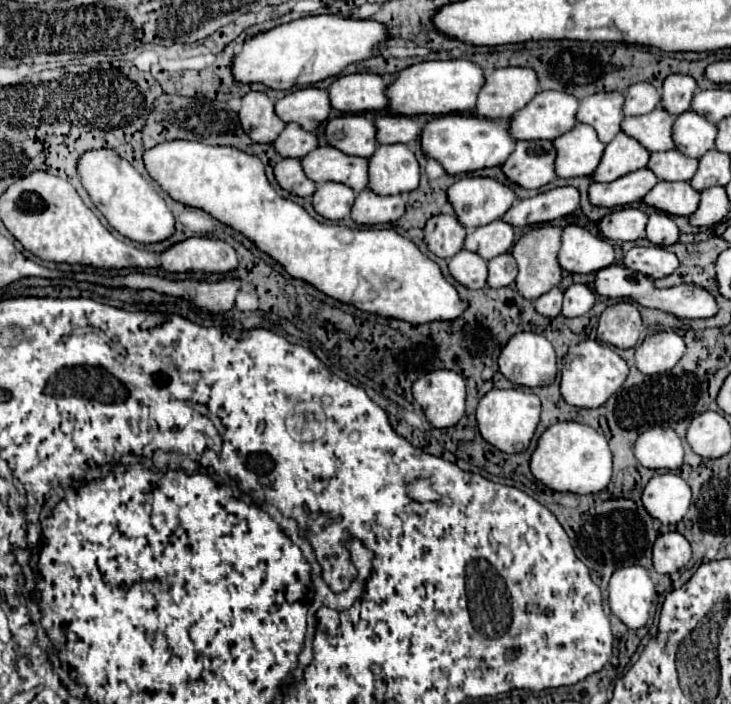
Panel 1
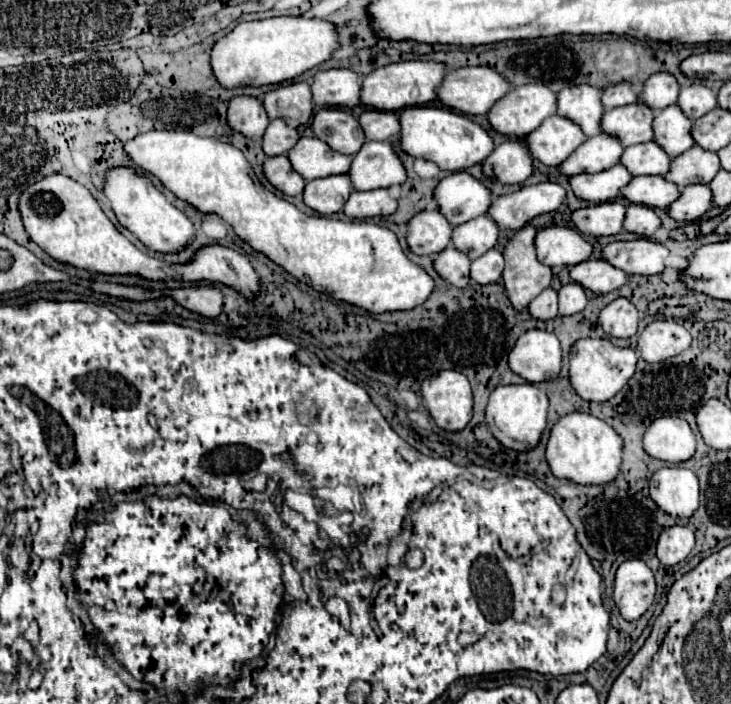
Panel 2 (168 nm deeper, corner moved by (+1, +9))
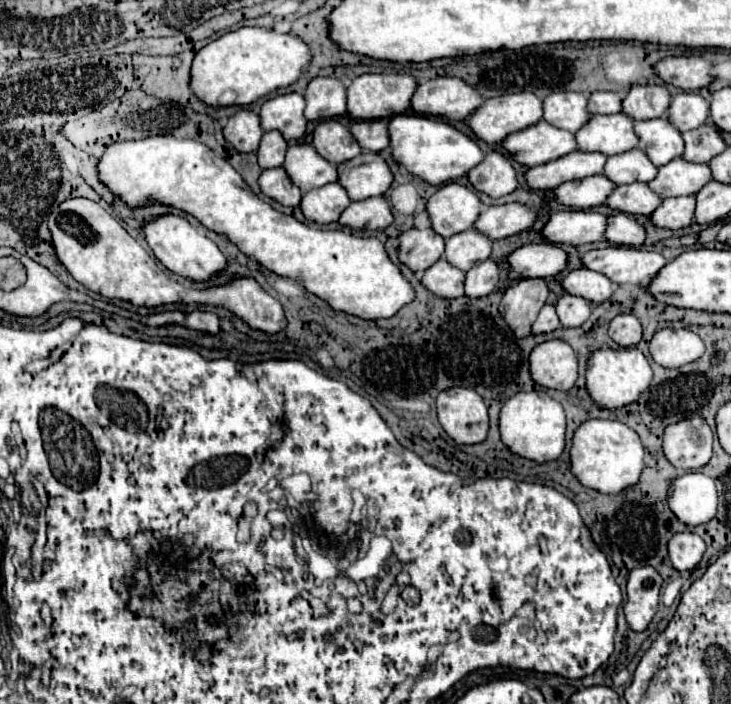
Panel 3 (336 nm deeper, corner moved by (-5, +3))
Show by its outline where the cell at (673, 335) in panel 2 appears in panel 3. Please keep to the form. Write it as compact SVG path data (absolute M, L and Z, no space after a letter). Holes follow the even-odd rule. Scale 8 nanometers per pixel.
M662 329L650 339L648 349L658 365L682 367L704 353L704 343L690 329Z

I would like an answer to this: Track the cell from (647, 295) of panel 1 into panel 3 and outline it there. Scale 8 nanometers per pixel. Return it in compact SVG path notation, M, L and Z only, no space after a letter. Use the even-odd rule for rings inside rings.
M586 267L570 271L564 277L562 287L568 293L584 297L586 301L594 301L594 303L604 303L614 293L614 283L606 275L598 271L590 271Z

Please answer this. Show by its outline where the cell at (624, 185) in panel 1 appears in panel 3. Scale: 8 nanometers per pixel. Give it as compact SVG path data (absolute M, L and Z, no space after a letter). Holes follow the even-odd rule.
M592 175L590 179L562 183L562 187L554 189L554 193L562 205L576 209L592 209L604 205L614 189L616 183L612 183L606 175Z

